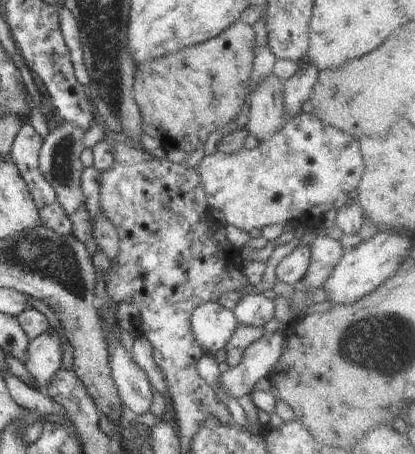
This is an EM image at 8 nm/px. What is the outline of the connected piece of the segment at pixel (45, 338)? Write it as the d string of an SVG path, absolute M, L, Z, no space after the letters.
M51 327L39 337L30 340L27 350L28 358L23 363L35 379L38 390L42 391L55 372L62 367L61 355L63 355L61 339Z

